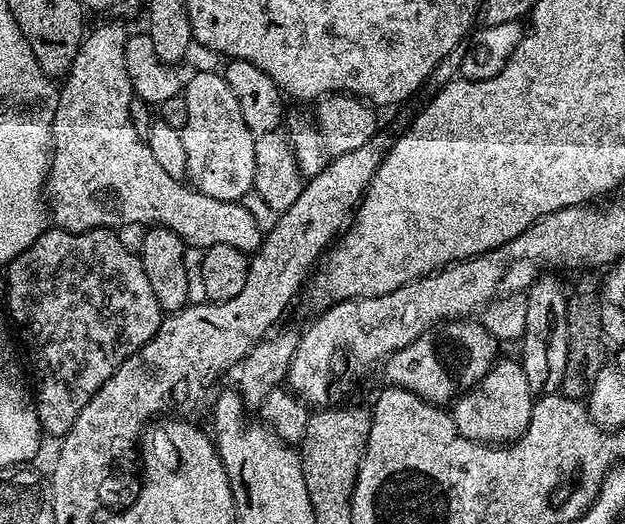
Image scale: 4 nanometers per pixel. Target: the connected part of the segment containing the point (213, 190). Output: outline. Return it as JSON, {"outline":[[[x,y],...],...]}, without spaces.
{"outline":[[[197,72],[188,77],[183,88],[187,102],[187,122],[179,129],[183,138],[183,154],[187,154],[185,176],[197,191],[211,198],[240,201],[253,191],[255,178],[255,137],[243,122],[239,101],[231,94],[224,75]]]}

